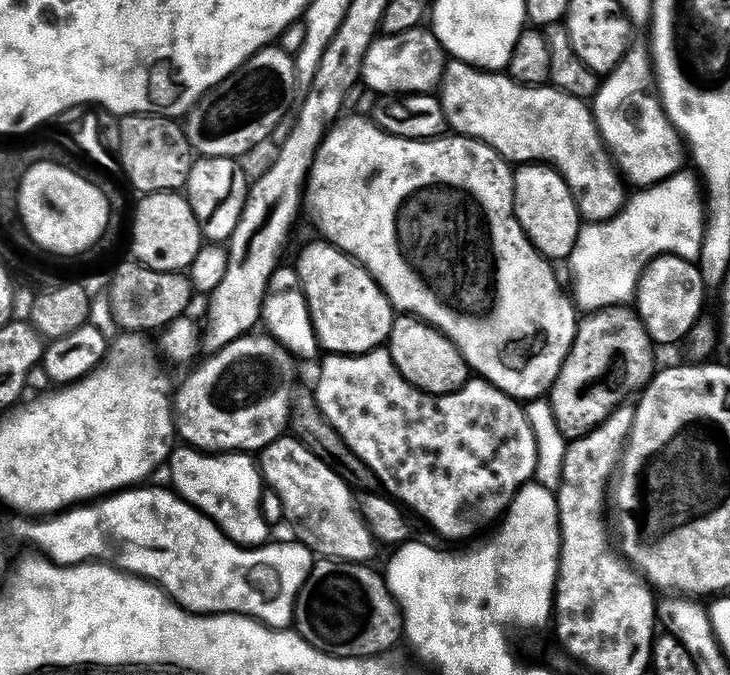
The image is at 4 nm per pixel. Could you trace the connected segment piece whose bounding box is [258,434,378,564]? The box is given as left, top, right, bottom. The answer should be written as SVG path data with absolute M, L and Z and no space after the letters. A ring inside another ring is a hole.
M285 434L273 444L267 444L258 456L258 469L263 483L272 487L274 495L280 499L280 504L284 507L284 512L293 520L300 524L304 531L303 543L311 548L313 553L330 560L348 560L352 564L368 564L376 556L378 541L372 536L371 530L365 526L364 520L360 517L359 509L356 507L353 489L340 475L313 449L308 448L301 440Z

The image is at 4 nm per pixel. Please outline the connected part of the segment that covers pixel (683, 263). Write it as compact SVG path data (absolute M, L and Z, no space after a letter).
M660 256L644 269L636 286L634 308L646 326L653 345L687 341L692 327L702 318L706 285L699 267L681 256Z

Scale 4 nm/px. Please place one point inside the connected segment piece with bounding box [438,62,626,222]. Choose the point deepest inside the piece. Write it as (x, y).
(526, 126)

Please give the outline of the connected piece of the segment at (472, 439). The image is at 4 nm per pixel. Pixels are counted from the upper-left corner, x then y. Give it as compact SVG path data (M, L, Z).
M387 347L375 348L373 352L365 352L362 356L328 354L323 360L324 365L320 368L320 381L316 384L314 403L320 407L324 417L332 423L334 430L338 430L338 434L344 439L349 450L376 475L381 485L384 483L383 491L405 509L413 508L438 535L445 536L448 540L468 540L471 536L478 535L483 528L491 529L507 513L516 493L535 477L538 466L538 446L534 442L534 430L530 430L528 413L522 407L521 401L513 400L511 396L507 396L487 380L472 378L457 392L445 396L431 396L429 392L418 390L400 373L398 366L394 366L392 355L388 353Z

